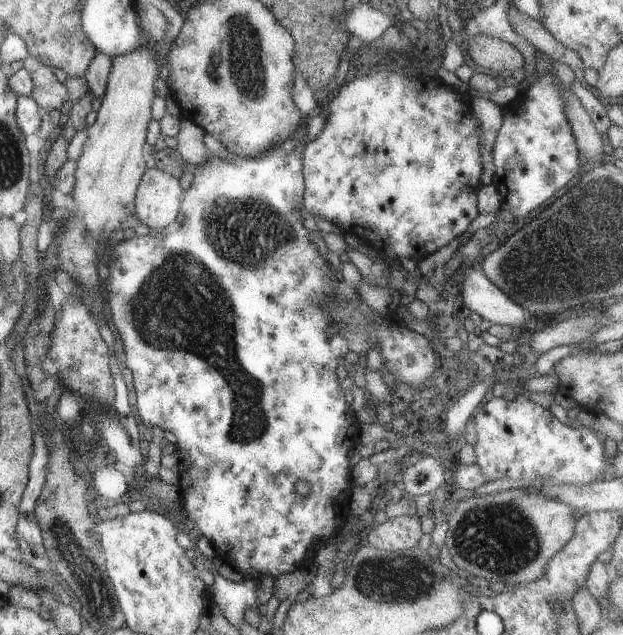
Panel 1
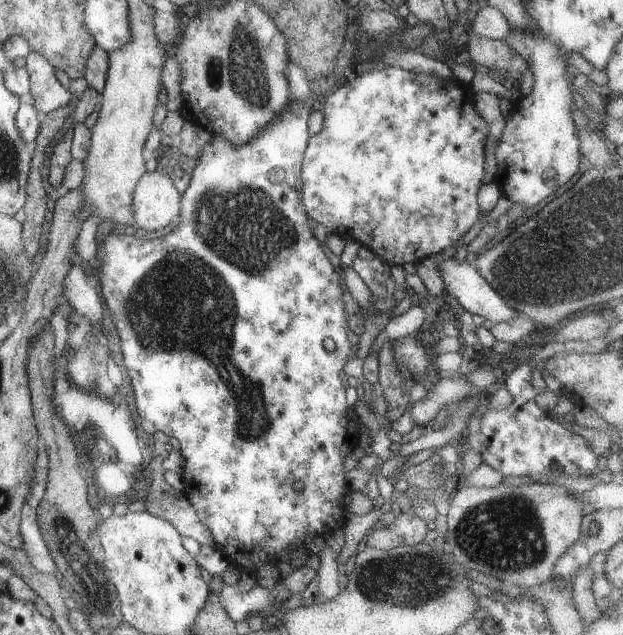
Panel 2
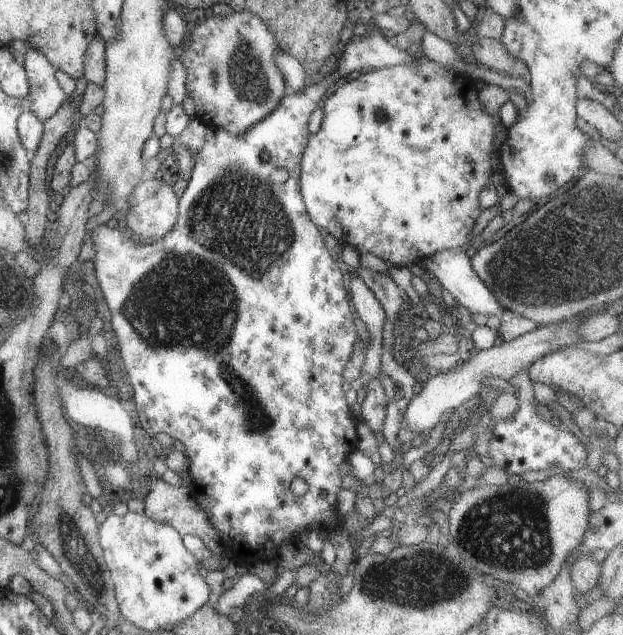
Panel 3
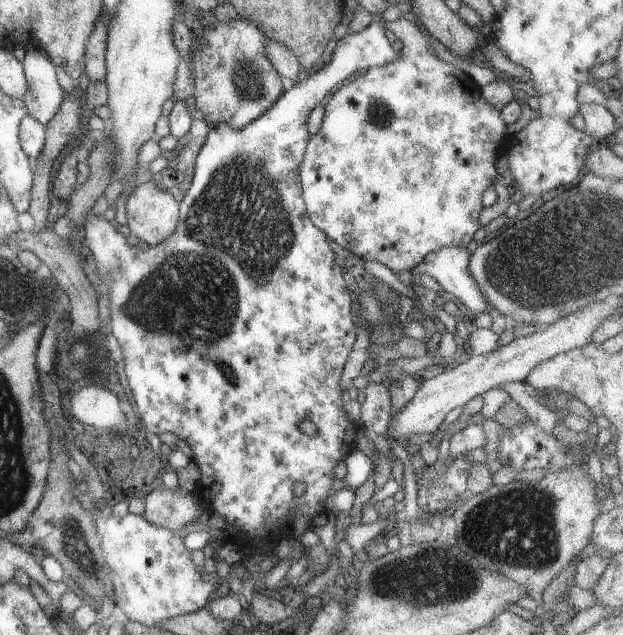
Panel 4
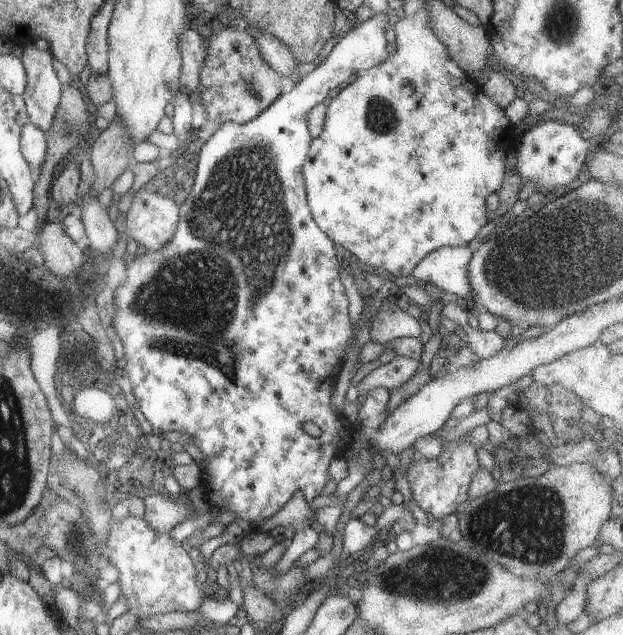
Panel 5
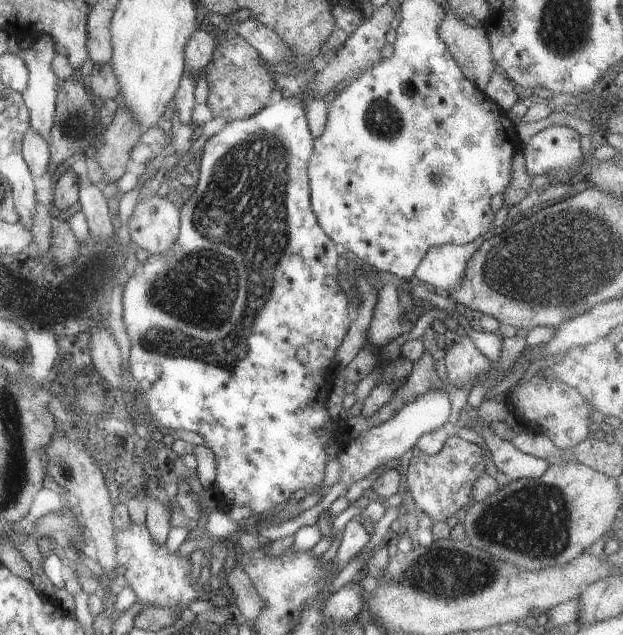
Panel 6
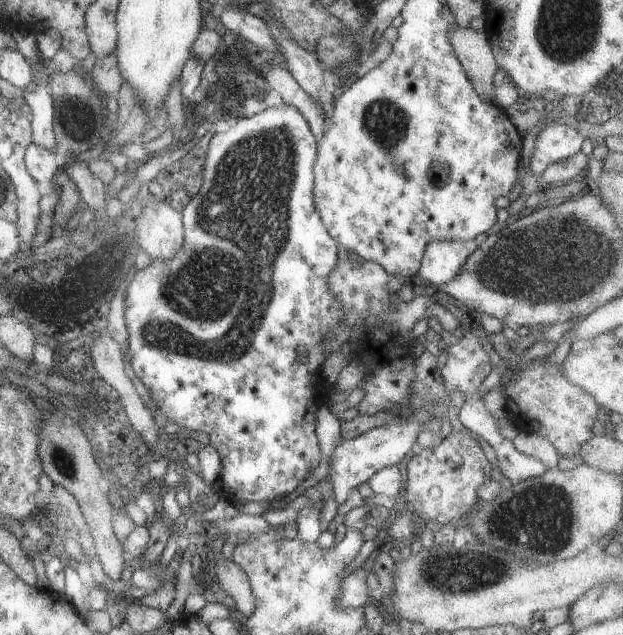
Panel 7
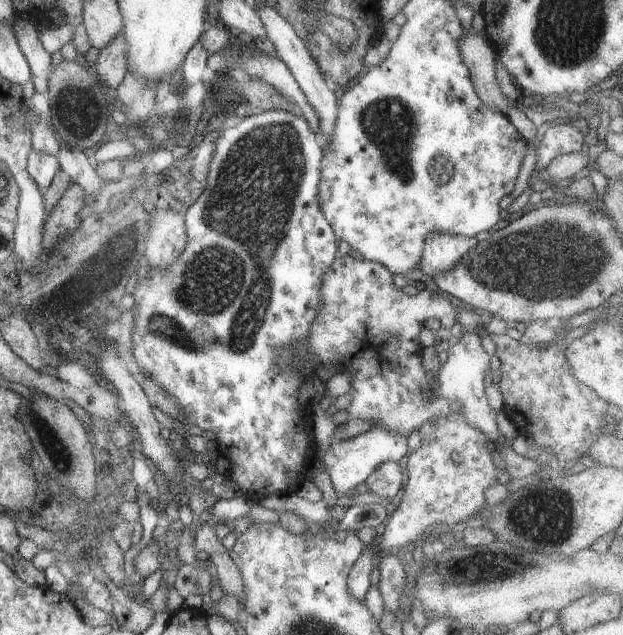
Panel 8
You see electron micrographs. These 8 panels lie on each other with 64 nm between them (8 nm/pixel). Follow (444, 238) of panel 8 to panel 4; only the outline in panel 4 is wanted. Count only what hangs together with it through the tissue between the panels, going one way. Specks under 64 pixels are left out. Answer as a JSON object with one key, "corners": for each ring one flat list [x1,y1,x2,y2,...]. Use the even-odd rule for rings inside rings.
{"corners":[[441,247,436,251,431,251,426,254,411,270,412,276,418,276,419,274,427,274,431,276,433,280,436,280,441,288,443,295,451,297,455,301,464,304,471,312,472,315,481,312,487,312,491,317,498,315,494,308,488,305,485,300,484,294,477,286,475,279,469,272,469,260,470,255,467,252,467,247]]}

